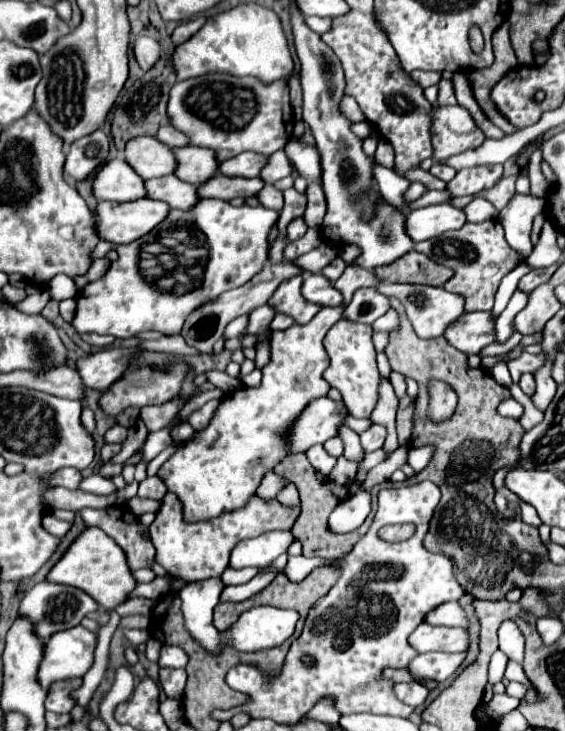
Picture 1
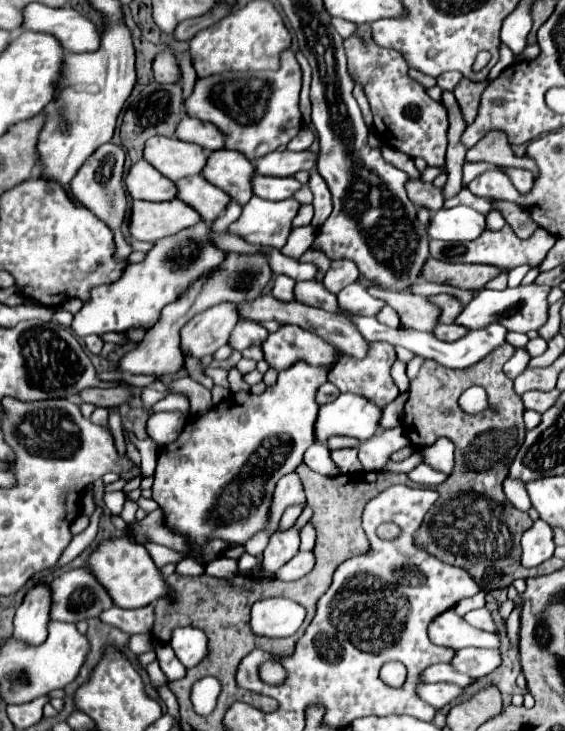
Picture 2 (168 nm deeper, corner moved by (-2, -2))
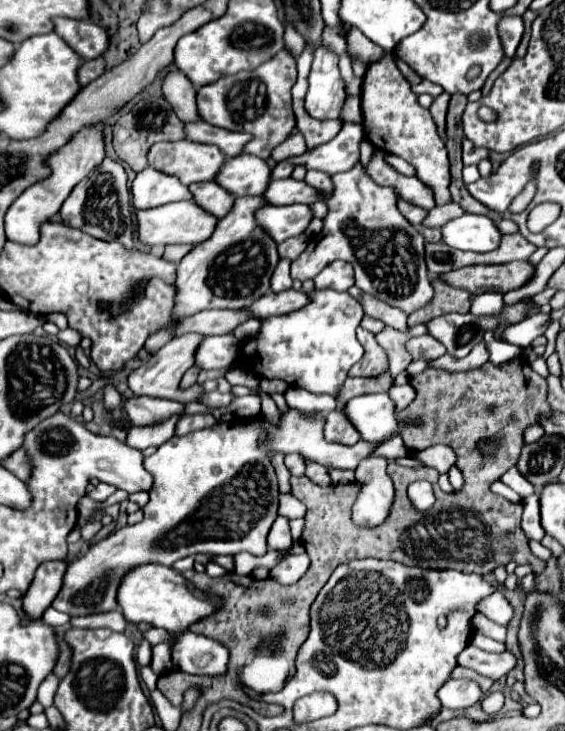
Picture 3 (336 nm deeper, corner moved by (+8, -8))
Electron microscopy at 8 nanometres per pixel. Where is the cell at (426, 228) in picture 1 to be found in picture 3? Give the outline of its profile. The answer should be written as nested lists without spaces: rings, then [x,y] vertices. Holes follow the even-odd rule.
[[[463,213],[461,217],[445,223],[441,233],[443,233],[443,241],[449,247],[461,251],[487,253],[497,249],[501,243],[501,231],[497,229],[495,221],[487,215]]]

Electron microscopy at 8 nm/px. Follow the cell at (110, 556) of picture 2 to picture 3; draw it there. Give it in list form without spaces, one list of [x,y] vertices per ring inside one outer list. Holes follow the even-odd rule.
[[[141,565],[137,569],[131,569],[125,575],[125,579],[121,581],[117,601],[119,601],[119,607],[121,607],[127,621],[131,621],[131,623],[149,623],[153,627],[163,627],[173,637],[171,643],[160,643],[152,647],[151,669],[157,675],[163,675],[163,673],[171,671],[173,641],[181,633],[189,631],[189,627],[193,623],[197,623],[197,621],[209,617],[211,613],[215,613],[215,609],[219,605],[217,595],[197,589],[179,571],[175,571],[173,567],[165,569],[163,565]]]

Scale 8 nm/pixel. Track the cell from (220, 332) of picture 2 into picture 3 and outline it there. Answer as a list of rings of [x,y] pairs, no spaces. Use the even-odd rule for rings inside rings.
[[[189,333],[189,335],[183,335],[183,337],[177,337],[177,339],[171,339],[169,343],[165,343],[157,353],[149,355],[149,359],[137,367],[135,371],[131,371],[129,375],[129,389],[133,391],[135,397],[139,395],[147,395],[147,397],[153,397],[153,399],[171,399],[181,403],[196,402],[200,397],[199,393],[196,393],[196,400],[190,400],[191,393],[183,393],[179,388],[181,377],[183,373],[193,367],[193,361],[195,361],[195,349],[199,347],[199,343],[203,341],[203,335],[197,335],[197,333]]]

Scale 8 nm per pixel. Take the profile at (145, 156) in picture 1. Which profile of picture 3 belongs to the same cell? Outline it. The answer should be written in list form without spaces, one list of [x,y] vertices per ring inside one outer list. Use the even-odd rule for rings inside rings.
[[[189,139],[155,143],[149,151],[149,165],[167,175],[175,175],[183,185],[211,181],[225,163],[225,155],[213,147]]]

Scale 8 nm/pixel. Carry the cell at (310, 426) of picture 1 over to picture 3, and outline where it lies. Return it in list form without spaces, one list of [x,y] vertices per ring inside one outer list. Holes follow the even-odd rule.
[[[369,393],[355,397],[347,403],[345,411],[361,439],[369,443],[385,443],[393,435],[399,435],[403,427],[419,425],[419,419],[399,421],[389,393]]]

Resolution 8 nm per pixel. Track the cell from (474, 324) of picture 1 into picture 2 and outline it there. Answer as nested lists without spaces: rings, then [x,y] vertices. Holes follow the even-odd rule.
[[[455,323],[455,325],[437,325],[433,333],[437,335],[437,339],[457,341],[457,339],[461,339],[463,335],[467,335],[469,331],[467,331],[467,327],[459,327],[459,325]]]

